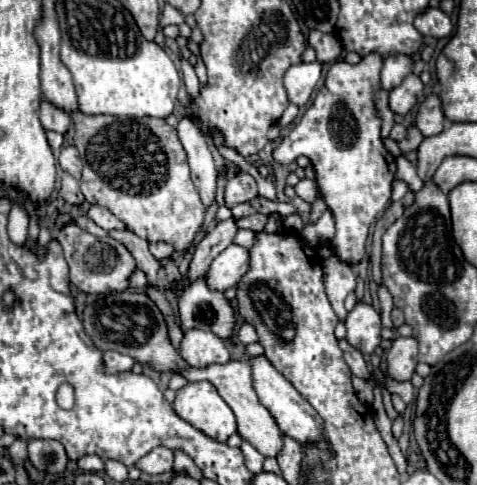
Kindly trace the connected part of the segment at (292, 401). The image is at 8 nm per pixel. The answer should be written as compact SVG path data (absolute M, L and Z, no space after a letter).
M255 356L249 360L249 364L253 370L253 388L259 396L259 402L271 412L281 432L285 432L287 436L293 436L301 446L305 442L313 442L321 448L327 448L325 436L323 436L323 420L321 416L317 416L313 406L307 400L303 400L303 396L273 368L273 364L265 356Z

